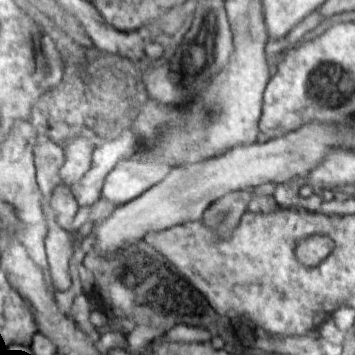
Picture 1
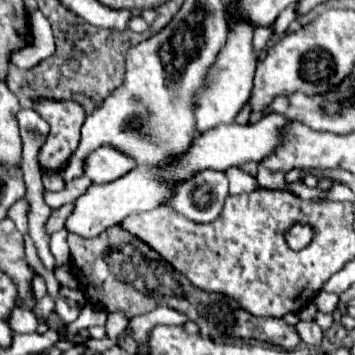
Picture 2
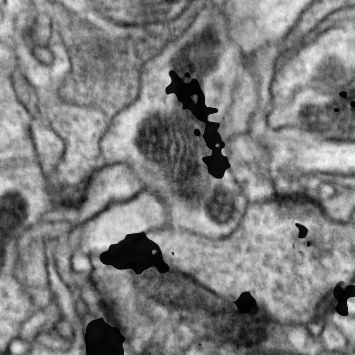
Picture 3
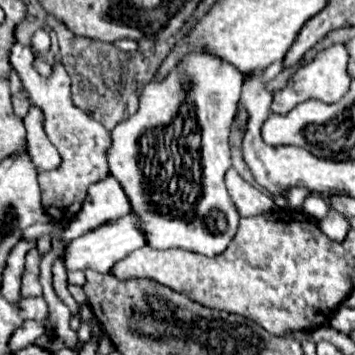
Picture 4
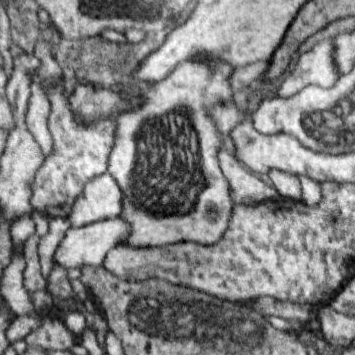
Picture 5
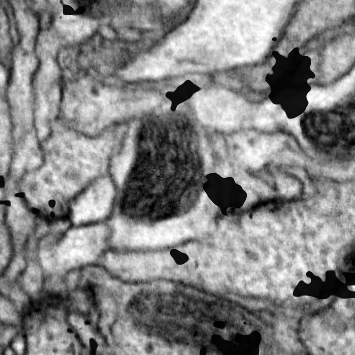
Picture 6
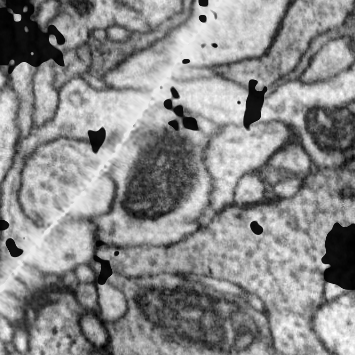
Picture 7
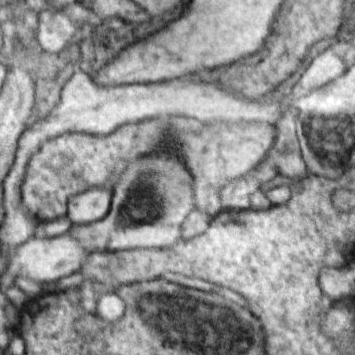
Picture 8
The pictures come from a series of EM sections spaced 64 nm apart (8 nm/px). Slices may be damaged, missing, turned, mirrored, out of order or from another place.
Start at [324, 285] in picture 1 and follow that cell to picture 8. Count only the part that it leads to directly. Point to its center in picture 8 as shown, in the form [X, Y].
[272, 258]

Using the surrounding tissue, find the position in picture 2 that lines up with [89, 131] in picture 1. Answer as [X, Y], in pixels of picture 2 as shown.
[77, 108]

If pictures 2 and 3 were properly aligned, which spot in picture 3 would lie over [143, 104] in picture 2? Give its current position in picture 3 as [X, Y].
[160, 118]

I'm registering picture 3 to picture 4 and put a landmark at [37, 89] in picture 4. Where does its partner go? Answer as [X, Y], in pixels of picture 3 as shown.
[39, 76]

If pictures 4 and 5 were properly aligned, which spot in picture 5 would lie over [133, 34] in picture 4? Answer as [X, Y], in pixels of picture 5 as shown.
[129, 27]

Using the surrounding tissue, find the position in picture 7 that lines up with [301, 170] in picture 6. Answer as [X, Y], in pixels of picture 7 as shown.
[304, 165]

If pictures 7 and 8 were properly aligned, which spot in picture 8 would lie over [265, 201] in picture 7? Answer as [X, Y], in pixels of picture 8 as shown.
[262, 206]

